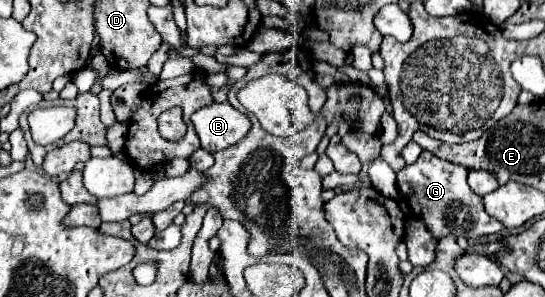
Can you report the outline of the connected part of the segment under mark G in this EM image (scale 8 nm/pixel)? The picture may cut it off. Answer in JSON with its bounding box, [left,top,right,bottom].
[398,150,504,238]

